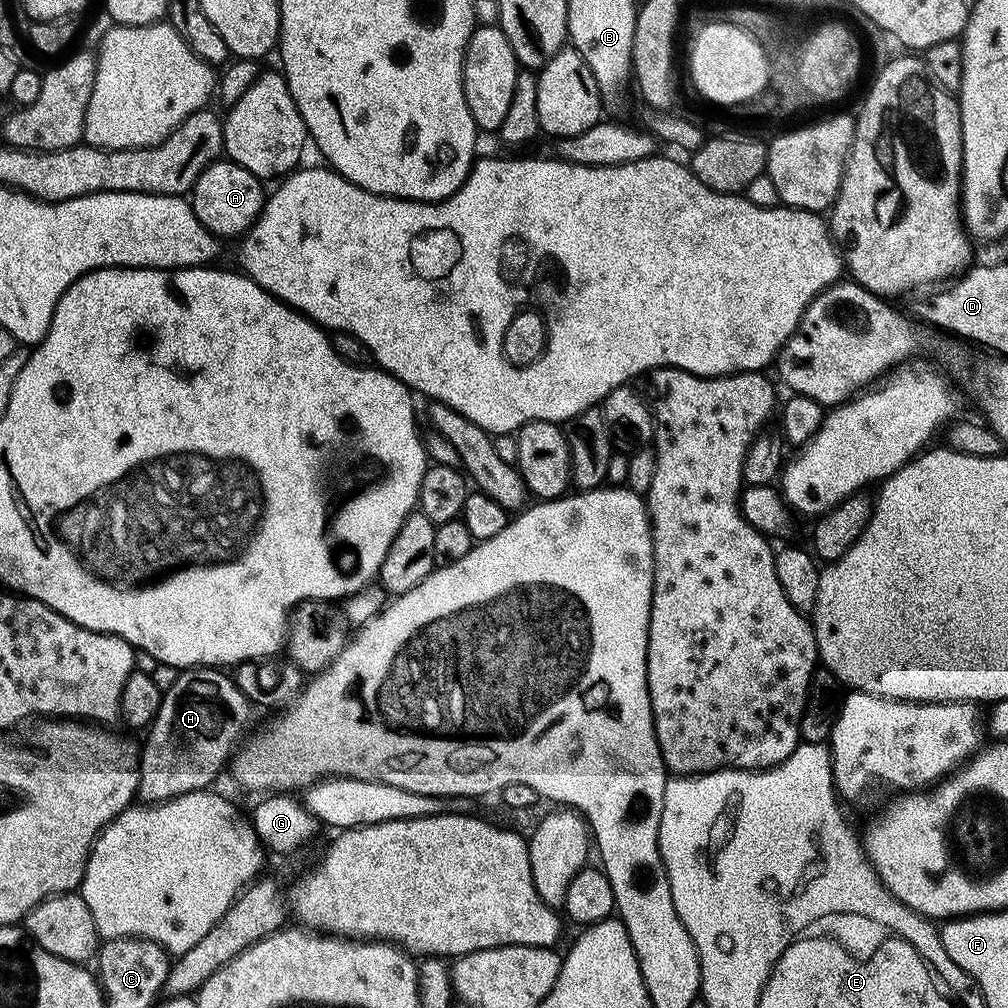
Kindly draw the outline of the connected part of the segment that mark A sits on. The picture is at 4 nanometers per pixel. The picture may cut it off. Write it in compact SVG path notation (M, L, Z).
M220 158L208 164L190 191L190 203L198 222L202 222L202 226L206 226L206 230L210 230L217 238L243 237L264 208L266 191L264 192L260 184L263 184L261 177L250 174L250 170L232 163L227 158Z

